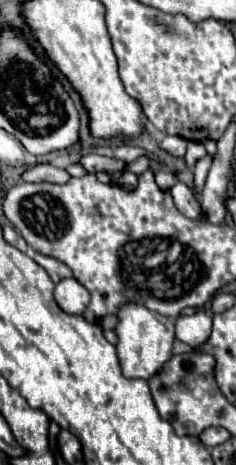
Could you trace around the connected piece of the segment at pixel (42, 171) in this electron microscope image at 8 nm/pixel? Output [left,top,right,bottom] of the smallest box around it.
[22,163,70,183]

